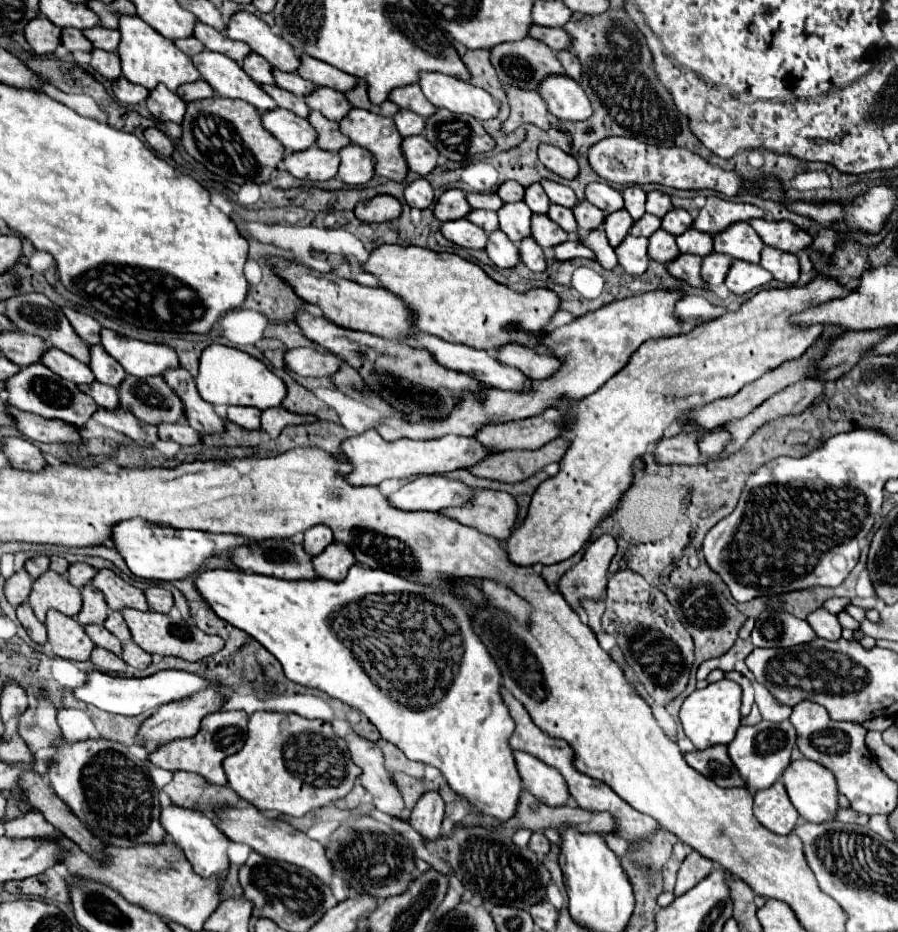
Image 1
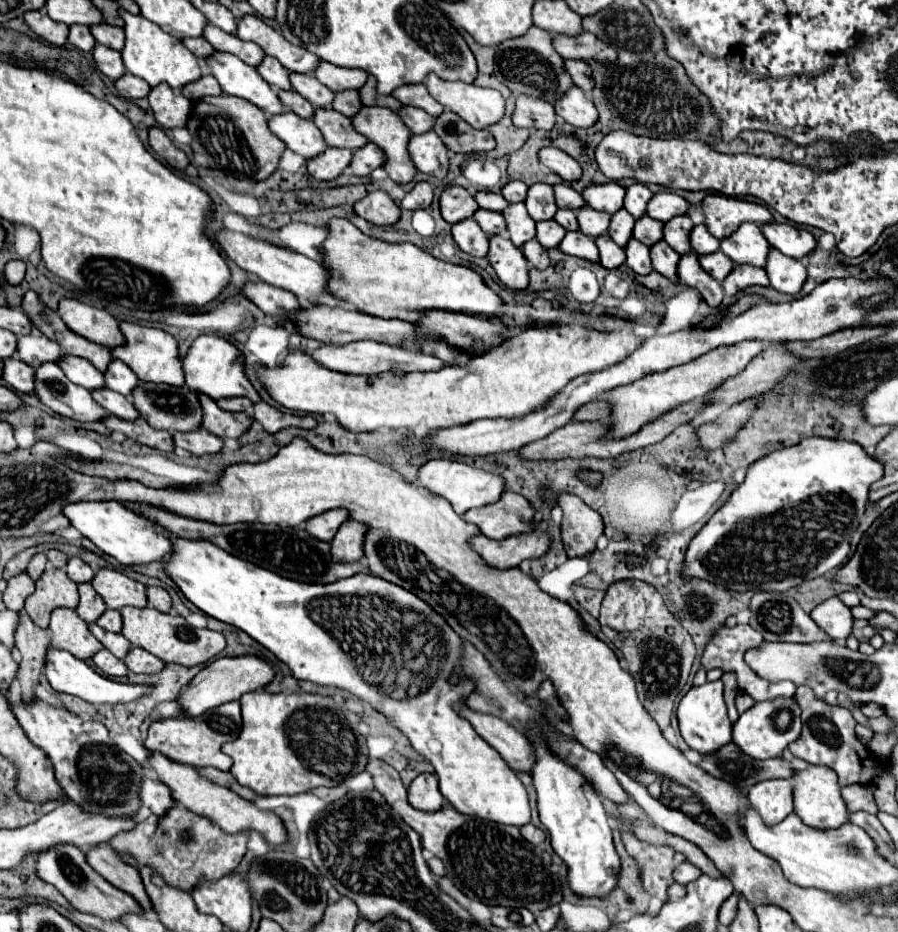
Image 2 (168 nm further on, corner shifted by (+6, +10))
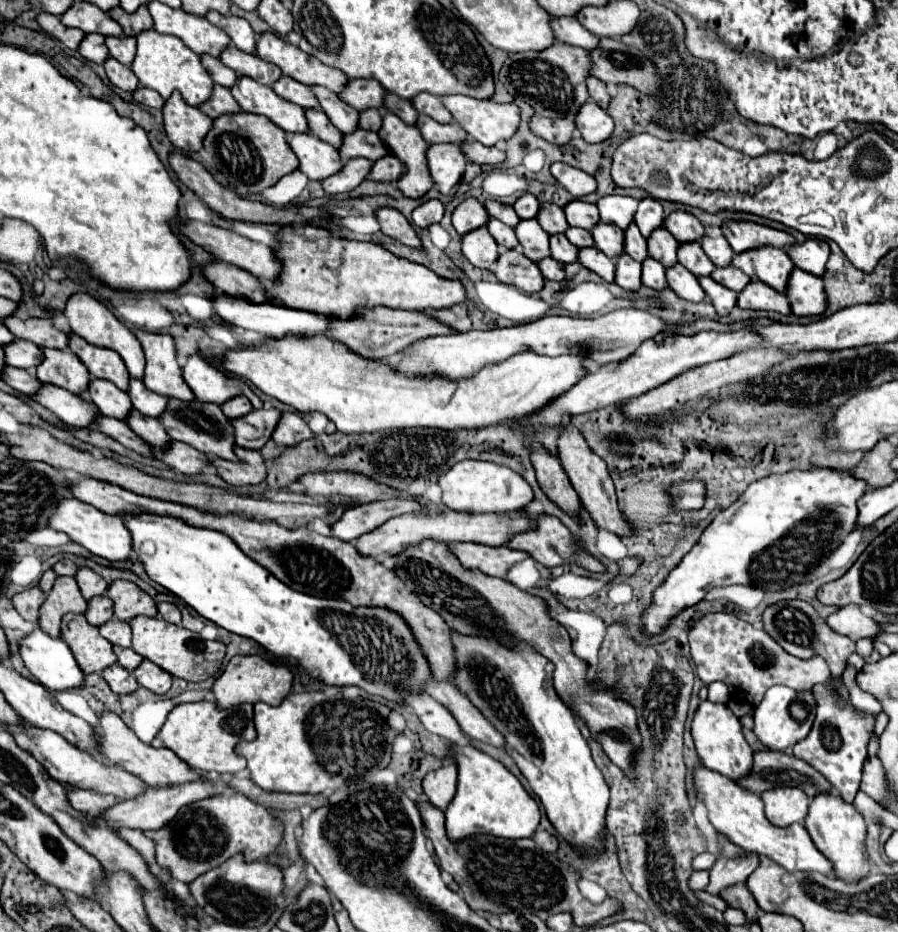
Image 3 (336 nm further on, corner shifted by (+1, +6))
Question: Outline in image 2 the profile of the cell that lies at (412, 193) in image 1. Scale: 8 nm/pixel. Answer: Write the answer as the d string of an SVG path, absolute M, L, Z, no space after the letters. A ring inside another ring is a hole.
M419 181L419 183L415 183L415 187L403 197L401 207L403 207L403 209L409 209L409 211L425 209L425 207L431 205L431 199L433 199L433 189L429 187L429 183Z

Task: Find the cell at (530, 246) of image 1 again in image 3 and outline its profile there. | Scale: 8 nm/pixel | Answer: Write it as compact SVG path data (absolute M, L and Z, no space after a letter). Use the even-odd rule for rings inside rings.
M546 257L546 259L542 259L540 263L538 263L538 267L540 267L540 271L542 271L542 275L546 277L546 279L550 279L550 281L564 281L564 265L562 263L558 263L556 259L552 259L552 257Z

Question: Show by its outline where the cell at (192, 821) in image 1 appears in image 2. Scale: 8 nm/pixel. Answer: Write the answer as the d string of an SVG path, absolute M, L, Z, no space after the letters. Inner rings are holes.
M143 779L143 783L141 783L141 803L151 813L155 813L159 817L163 817L169 809L173 809L177 805L177 801L173 799L173 793L171 793L171 789L167 785L153 783L149 779Z

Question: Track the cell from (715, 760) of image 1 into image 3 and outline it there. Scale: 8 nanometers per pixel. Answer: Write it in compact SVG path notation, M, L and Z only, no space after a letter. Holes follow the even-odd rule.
M782 751L754 753L754 767L748 777L738 781L744 789L764 793L774 787L798 787L810 799L818 793L832 793L832 785L812 765Z

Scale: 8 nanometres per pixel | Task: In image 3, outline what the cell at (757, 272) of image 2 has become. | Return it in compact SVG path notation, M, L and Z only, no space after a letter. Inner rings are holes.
M758 281L746 285L746 289L738 295L738 307L754 309L754 311L774 311L780 315L792 313L786 295L774 293L774 289L766 289L766 285L758 285Z

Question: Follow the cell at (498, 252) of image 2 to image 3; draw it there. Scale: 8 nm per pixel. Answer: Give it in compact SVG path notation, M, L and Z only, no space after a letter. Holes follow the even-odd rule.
M506 249L500 253L494 265L494 275L500 283L514 285L526 293L538 293L544 287L544 275L538 265L516 249Z

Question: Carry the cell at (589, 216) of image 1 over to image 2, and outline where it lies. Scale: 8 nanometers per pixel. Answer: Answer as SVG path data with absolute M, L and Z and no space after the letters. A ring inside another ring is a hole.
M585 205L583 209L577 209L577 221L579 221L579 229L589 235L589 237L599 237L601 233L607 233L609 227L609 213L601 213L591 209L589 205Z

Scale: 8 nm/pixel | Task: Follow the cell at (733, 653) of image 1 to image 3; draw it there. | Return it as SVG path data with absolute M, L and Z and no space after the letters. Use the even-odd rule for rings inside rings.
M730 613L704 615L690 631L690 653L692 653L692 661L696 665L696 675L702 679L704 685L722 681L728 685L730 697L734 701L740 701L740 695L742 695L742 699L750 705L758 705L762 701L766 689L770 689L772 685L788 685L796 691L806 691L806 689L812 689L816 683L826 683L830 679L830 669L828 669L826 661L822 661L822 657L802 661L802 659L786 653L764 629L756 629L754 625L750 625Z

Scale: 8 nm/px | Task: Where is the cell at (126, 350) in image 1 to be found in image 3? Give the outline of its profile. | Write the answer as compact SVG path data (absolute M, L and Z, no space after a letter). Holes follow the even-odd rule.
M134 329L134 335L142 343L146 355L144 385L164 397L192 401L194 393L182 379L182 371L176 363L174 339L168 333L150 333L144 329Z

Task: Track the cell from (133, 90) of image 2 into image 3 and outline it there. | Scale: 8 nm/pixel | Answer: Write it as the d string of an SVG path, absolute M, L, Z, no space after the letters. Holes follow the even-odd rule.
M142 85L132 93L132 97L134 97L136 103L146 105L146 107L154 107L154 109L164 107L164 99L154 89L148 89L148 87L142 87Z

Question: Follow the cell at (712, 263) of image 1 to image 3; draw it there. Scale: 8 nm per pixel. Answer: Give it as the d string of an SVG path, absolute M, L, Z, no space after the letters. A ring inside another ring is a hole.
M732 265L726 267L726 269L716 269L712 273L712 279L716 283L720 283L720 285L732 289L732 291L736 291L736 293L740 293L750 283L750 277L746 277L746 273L742 273L740 269L736 269Z

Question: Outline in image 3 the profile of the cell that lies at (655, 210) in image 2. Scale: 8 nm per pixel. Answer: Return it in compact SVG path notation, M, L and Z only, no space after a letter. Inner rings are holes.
M676 211L666 217L666 229L680 241L680 243L692 243L692 241L702 241L706 235L704 225L690 213L686 211Z

